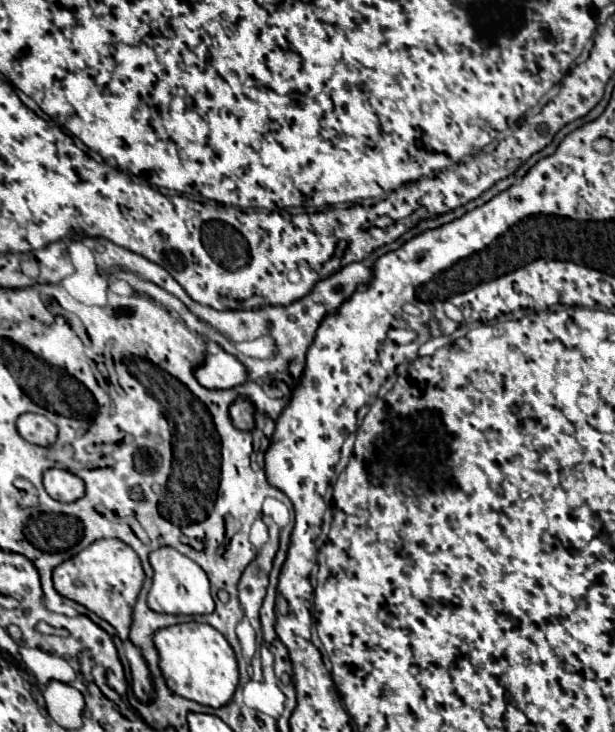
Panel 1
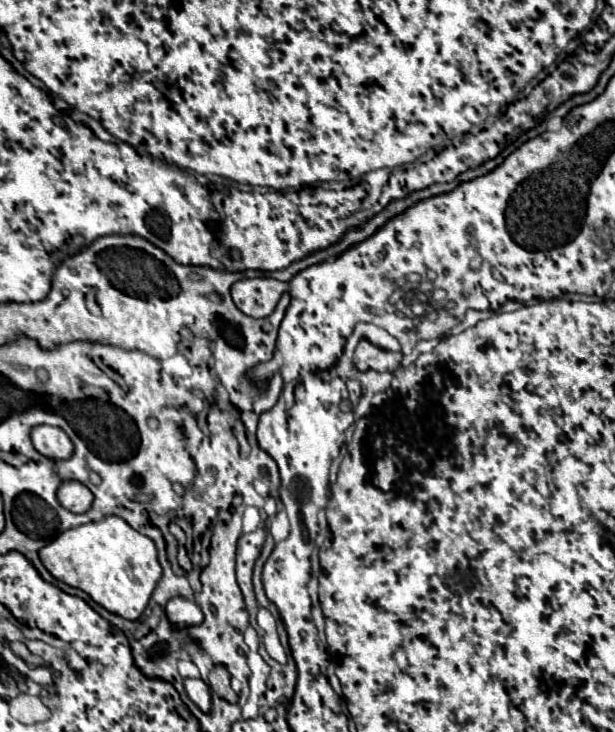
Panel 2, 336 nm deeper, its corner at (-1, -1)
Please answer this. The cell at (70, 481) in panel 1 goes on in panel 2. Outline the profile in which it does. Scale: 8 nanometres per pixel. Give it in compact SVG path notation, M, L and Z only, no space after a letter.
M65 480L57 490L57 500L71 512L87 512L93 502L93 494L83 482Z

